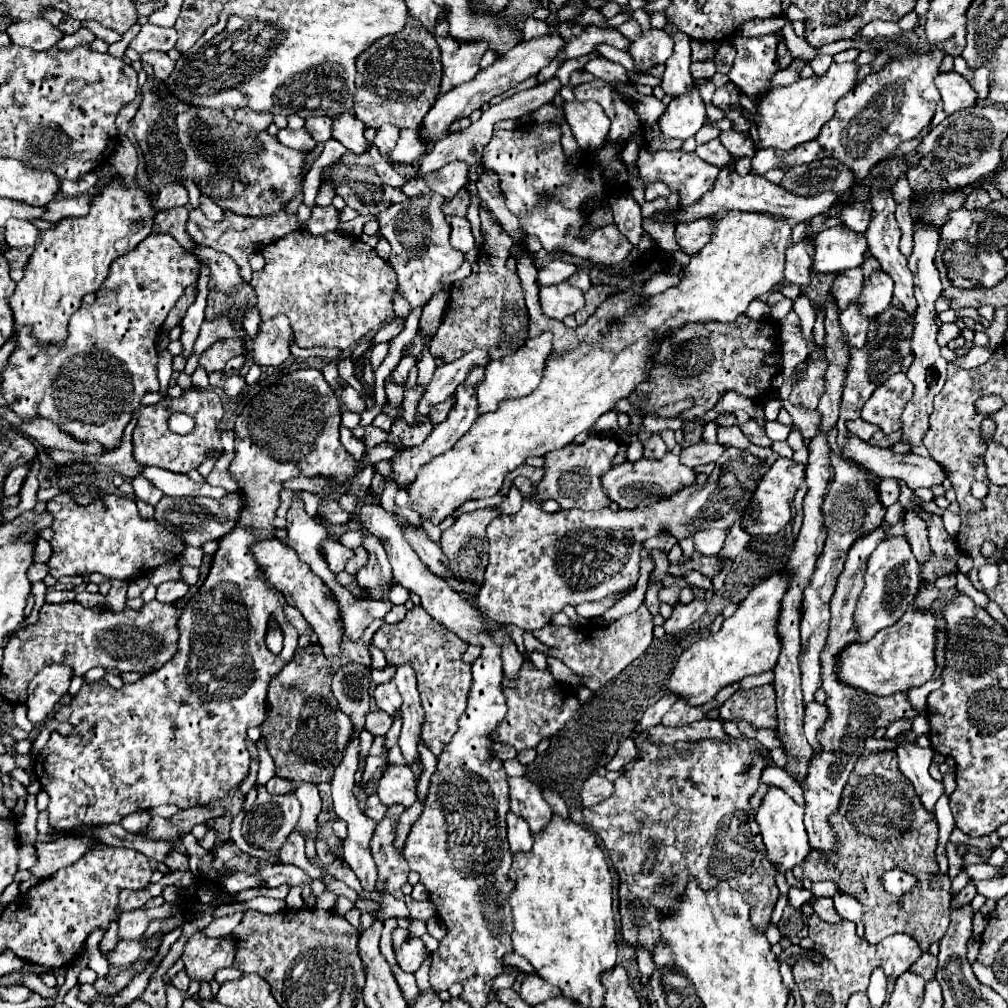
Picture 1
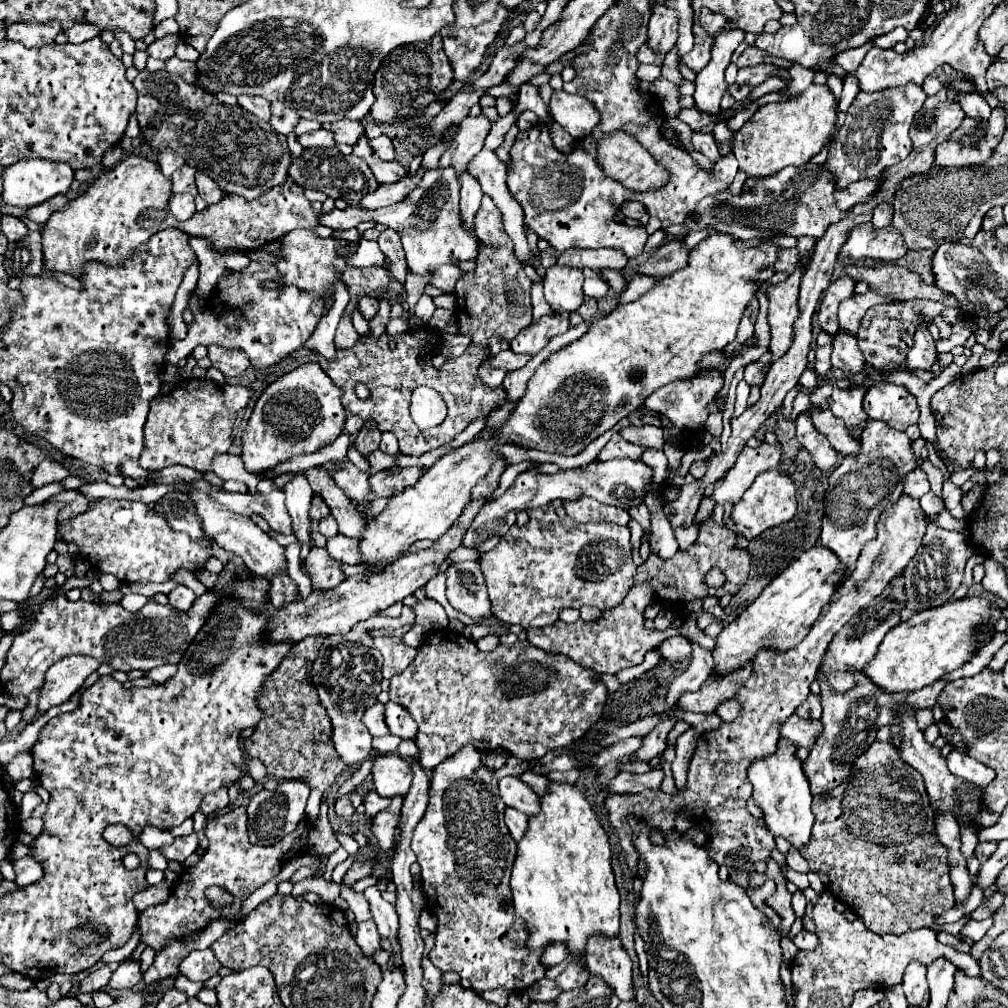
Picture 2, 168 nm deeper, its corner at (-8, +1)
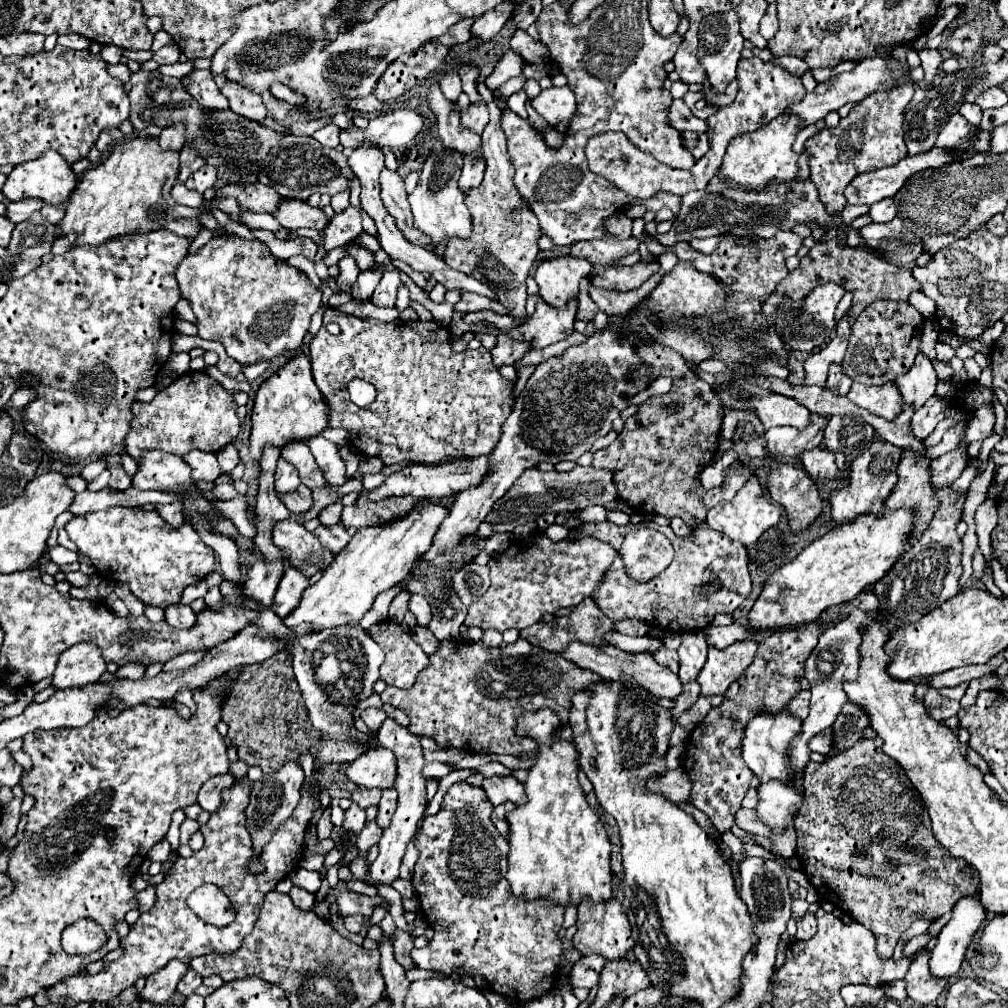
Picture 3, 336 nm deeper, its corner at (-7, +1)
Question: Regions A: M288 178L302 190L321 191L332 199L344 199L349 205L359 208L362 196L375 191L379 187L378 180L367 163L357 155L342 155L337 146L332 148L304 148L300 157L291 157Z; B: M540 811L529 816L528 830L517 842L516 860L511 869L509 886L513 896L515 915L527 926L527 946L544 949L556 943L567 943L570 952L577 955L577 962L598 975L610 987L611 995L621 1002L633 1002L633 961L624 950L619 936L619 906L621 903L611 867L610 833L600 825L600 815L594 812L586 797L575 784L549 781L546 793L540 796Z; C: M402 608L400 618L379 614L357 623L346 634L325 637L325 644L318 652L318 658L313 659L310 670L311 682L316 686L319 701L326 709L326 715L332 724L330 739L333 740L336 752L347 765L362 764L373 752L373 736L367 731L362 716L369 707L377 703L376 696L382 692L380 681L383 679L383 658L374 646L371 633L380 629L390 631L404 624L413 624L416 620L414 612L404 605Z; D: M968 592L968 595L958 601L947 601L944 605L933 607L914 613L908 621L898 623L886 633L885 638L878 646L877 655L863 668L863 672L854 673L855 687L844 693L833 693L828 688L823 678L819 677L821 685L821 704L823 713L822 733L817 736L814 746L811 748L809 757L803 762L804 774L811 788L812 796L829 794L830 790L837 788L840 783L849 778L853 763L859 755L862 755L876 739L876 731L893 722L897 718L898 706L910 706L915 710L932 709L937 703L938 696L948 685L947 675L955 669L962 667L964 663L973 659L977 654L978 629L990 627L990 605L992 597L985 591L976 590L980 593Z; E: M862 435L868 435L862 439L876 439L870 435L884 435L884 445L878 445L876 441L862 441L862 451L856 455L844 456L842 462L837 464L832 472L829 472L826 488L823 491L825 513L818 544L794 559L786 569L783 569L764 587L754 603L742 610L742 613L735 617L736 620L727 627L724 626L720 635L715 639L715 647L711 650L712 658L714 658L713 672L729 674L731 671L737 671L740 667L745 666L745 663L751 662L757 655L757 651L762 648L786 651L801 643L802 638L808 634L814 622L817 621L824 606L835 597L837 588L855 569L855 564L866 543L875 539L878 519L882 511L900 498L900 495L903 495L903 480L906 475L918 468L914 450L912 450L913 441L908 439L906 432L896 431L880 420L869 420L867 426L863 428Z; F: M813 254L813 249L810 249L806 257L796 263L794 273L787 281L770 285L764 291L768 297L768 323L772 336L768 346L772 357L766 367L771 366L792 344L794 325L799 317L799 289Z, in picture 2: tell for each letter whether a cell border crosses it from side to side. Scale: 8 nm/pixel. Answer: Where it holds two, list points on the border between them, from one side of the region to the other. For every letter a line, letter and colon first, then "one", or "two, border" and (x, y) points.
A: one
B: two, border (618, 936), (603, 937), (594, 934), (585, 943), (585, 965)
C: one
D: two, border (863, 671), (876, 684), (891, 691), (915, 690), (928, 685), (934, 680), (944, 678)
E: two, border (818, 543), (829, 548), (846, 566), (844, 571), (846, 576)
F: one

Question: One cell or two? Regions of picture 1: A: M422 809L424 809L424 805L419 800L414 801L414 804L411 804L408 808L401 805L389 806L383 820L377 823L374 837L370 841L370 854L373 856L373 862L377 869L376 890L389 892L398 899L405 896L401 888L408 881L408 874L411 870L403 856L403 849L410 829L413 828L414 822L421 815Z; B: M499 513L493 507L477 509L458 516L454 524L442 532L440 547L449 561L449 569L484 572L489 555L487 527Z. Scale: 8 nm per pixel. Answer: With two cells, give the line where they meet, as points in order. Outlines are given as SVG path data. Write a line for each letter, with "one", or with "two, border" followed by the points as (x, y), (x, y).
A: two, border (406, 808), (398, 817), (397, 826), (394, 829), (393, 845), (402, 851)
B: one

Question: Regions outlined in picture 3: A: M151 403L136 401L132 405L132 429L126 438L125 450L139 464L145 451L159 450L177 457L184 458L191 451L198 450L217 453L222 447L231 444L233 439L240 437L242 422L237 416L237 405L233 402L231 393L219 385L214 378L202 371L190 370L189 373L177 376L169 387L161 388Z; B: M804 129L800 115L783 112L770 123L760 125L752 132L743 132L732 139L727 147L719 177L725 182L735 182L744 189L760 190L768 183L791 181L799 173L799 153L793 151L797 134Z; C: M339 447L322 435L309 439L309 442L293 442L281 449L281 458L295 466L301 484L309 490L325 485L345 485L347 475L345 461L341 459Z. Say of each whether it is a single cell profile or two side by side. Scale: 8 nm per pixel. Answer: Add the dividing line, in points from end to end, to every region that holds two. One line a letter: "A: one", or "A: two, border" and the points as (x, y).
A: one
B: one
C: two, border (308, 442), (314, 461), (328, 483)

